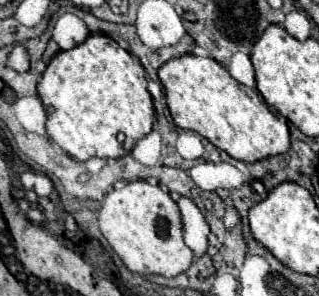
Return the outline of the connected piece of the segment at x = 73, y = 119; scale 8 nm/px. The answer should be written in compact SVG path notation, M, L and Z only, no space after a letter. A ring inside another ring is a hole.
M92 34L80 46L58 52L50 60L42 80L38 84L38 96L46 108L46 136L62 152L70 154L72 158L76 158L80 162L84 162L92 156L102 158L102 160L122 158L122 156L130 154L134 144L152 130L154 106L152 106L152 96L146 88L146 72L144 72L142 64L134 62L134 58L106 34ZM118 132L126 134L124 142L116 140Z

